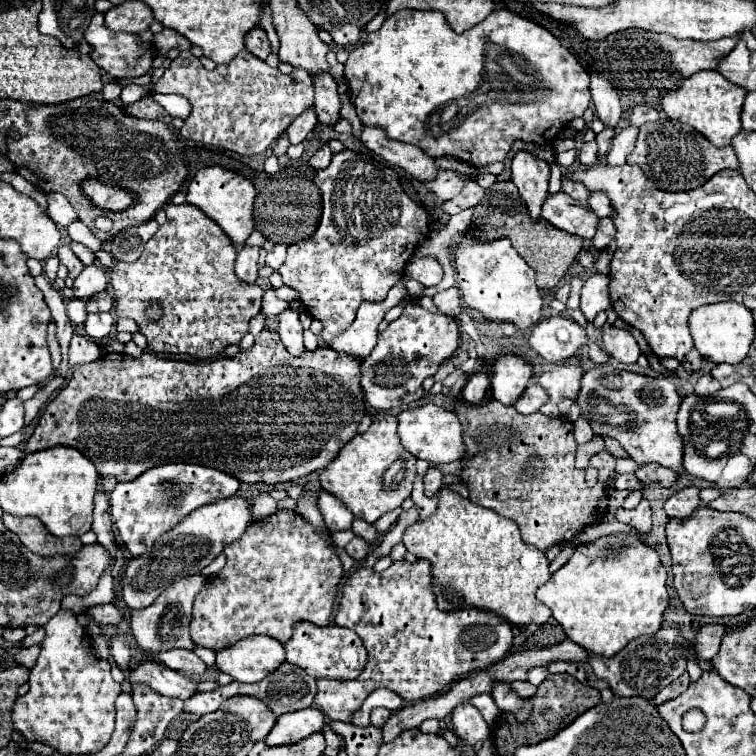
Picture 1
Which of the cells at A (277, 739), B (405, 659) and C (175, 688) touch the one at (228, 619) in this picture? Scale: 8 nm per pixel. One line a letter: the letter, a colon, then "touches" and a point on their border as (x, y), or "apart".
A: apart
B: touches (341, 582)
C: apart

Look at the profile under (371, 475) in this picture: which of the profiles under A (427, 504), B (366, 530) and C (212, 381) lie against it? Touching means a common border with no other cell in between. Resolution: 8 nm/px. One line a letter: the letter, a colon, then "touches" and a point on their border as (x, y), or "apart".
A: touches (413, 485)
B: touches (363, 520)
C: touches (339, 453)

